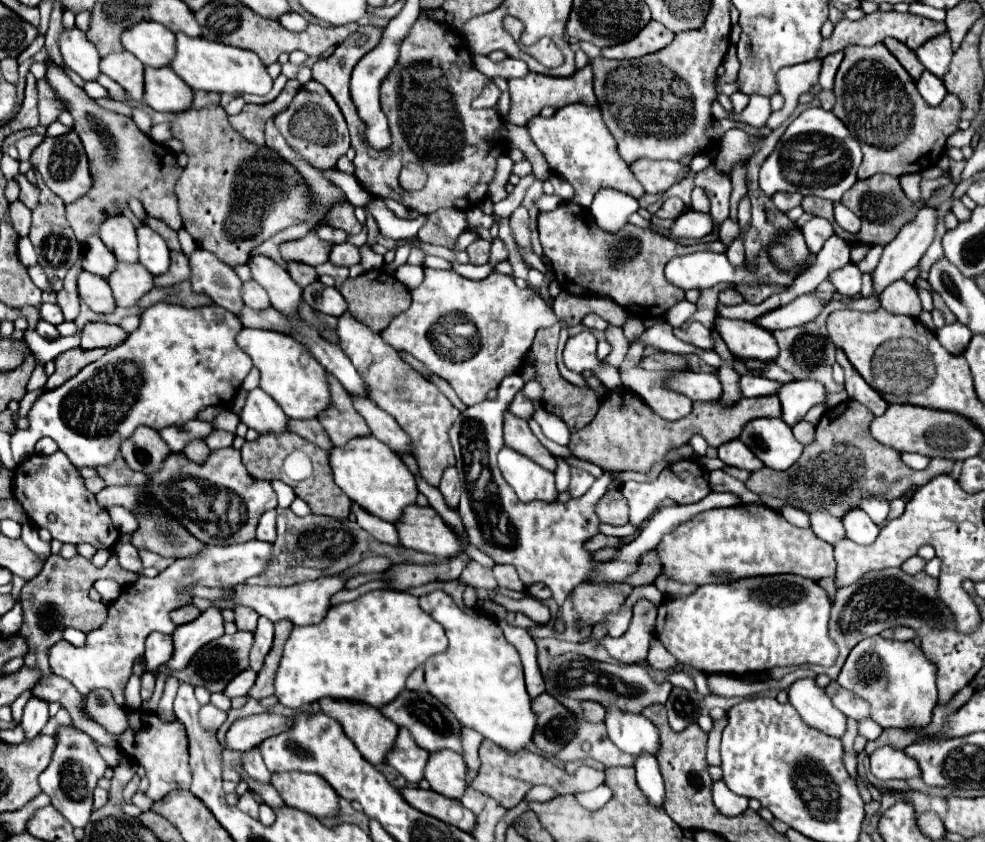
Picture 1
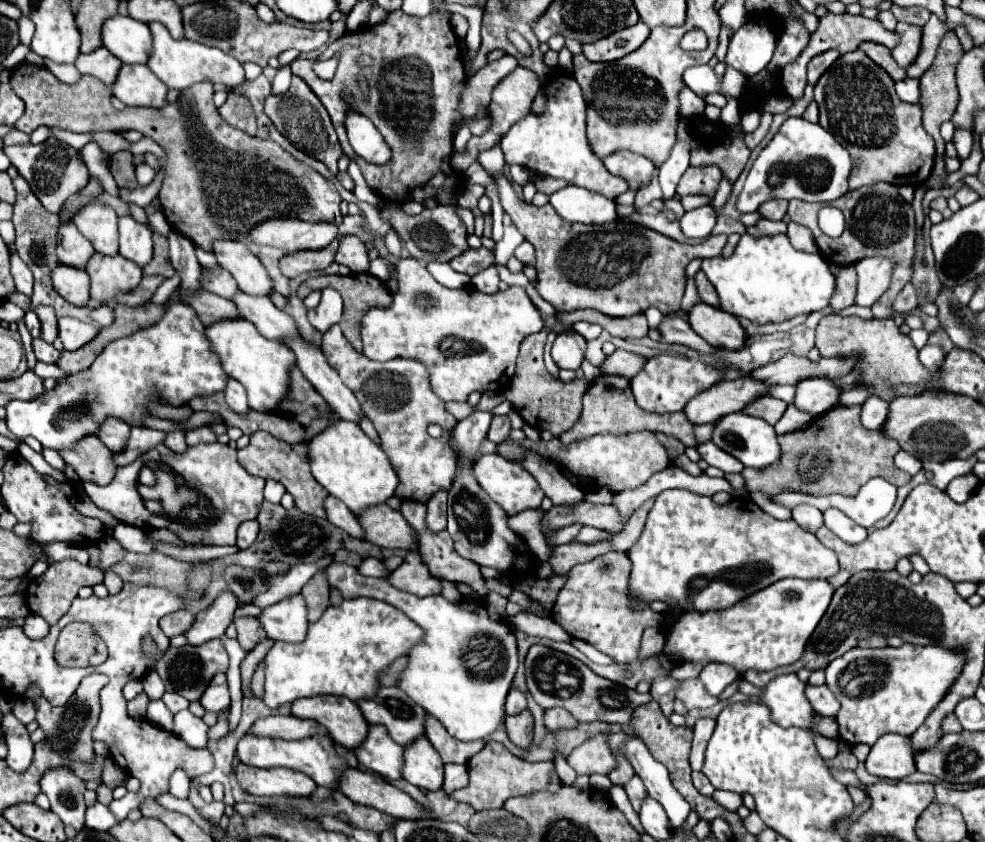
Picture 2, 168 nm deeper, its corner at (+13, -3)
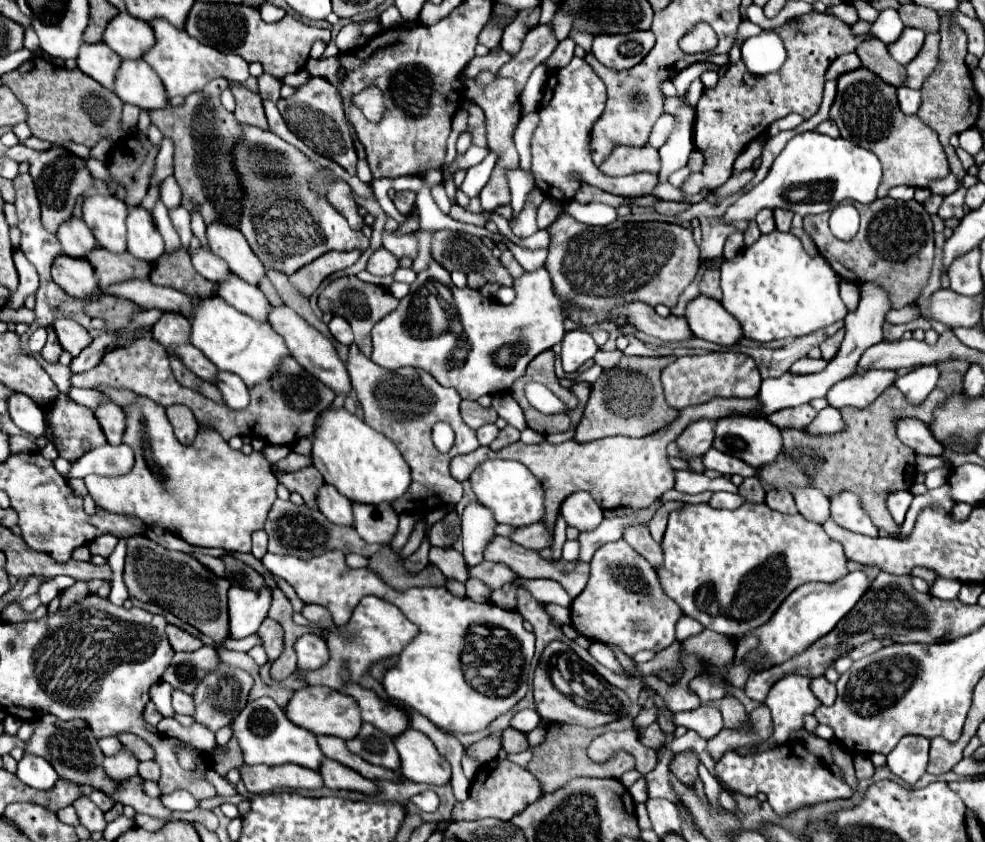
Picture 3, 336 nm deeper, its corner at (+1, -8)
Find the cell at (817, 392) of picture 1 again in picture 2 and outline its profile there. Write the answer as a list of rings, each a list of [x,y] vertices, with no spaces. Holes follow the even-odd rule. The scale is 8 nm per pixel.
[[[805,379],[797,383],[793,405],[811,415],[823,415],[837,405],[839,387],[827,379]]]

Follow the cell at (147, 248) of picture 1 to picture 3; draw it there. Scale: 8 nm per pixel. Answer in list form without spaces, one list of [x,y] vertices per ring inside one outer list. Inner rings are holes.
[[[143,206],[129,208],[127,216],[127,250],[147,262],[155,262],[163,254],[163,238],[153,224],[151,212]]]

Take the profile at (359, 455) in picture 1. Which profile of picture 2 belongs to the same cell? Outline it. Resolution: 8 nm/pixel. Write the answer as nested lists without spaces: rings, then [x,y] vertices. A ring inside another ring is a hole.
[[[339,421],[309,441],[309,463],[313,477],[333,497],[341,499],[351,511],[355,511],[355,515],[363,513],[371,505],[385,503],[393,497],[399,483],[383,449],[375,445],[359,425],[349,421]]]

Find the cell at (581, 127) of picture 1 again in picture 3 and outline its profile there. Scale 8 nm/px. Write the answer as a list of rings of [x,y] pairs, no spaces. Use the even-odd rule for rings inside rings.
[[[575,56],[565,68],[555,70],[549,76],[543,90],[541,106],[537,110],[539,126],[535,128],[531,138],[531,172],[535,176],[537,188],[545,196],[559,202],[563,202],[565,198],[567,202],[573,200],[581,182],[571,180],[571,172],[579,172],[585,184],[617,196],[643,196],[655,188],[657,174],[637,172],[623,178],[611,178],[611,176],[605,176],[595,164],[591,164],[589,132],[593,122],[601,116],[605,108],[605,98],[607,94],[605,94],[603,80],[593,72],[593,68],[583,58]]]

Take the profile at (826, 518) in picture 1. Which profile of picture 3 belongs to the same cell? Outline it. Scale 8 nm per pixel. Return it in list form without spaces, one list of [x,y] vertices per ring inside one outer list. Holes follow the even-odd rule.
[[[791,486],[789,492],[795,498],[799,514],[803,514],[807,520],[823,524],[829,518],[829,498],[823,492],[817,492],[817,488]]]

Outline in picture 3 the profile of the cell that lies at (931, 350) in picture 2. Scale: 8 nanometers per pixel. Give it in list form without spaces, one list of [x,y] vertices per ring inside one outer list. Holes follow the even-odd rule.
[[[925,366],[901,376],[895,382],[895,386],[909,404],[921,404],[929,396],[929,392],[937,386],[937,380],[939,380],[937,366]]]

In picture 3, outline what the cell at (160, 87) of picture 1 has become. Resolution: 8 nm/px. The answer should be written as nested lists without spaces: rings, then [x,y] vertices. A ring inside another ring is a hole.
[[[123,60],[115,74],[113,92],[125,102],[145,110],[167,106],[165,88],[145,60]]]

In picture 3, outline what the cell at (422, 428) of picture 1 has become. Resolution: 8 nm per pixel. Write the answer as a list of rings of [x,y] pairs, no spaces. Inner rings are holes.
[[[351,344],[349,350],[347,370],[363,410],[363,420],[373,430],[385,434],[399,448],[401,456],[411,468],[411,486],[403,494],[403,498],[391,502],[395,512],[427,514],[435,508],[457,504],[463,496],[463,484],[451,478],[449,462],[459,454],[469,454],[479,448],[475,430],[471,430],[459,414],[459,392],[455,388],[443,388],[431,374],[419,368],[399,368],[395,372],[385,370],[371,358],[363,356],[355,344]],[[435,422],[447,422],[455,430],[455,442],[449,452],[439,452],[431,440]]]

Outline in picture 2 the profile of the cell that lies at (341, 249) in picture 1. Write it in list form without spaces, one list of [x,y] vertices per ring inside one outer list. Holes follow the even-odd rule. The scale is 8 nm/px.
[[[345,235],[339,239],[339,251],[335,255],[335,263],[343,263],[351,269],[351,273],[365,273],[369,269],[367,247],[359,237]]]

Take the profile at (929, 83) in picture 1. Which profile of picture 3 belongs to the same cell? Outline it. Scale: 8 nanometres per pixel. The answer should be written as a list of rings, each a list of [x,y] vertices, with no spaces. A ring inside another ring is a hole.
[[[897,88],[897,100],[899,100],[899,108],[905,112],[905,114],[915,114],[919,110],[919,104],[921,104],[921,92],[919,90],[911,90],[911,88]]]

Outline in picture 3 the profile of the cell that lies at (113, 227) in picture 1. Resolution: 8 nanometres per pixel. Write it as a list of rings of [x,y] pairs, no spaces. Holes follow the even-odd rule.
[[[89,196],[83,200],[83,220],[91,228],[101,248],[125,252],[127,206],[117,196]]]

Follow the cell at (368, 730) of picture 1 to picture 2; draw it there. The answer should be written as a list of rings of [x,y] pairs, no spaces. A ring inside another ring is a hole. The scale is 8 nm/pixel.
[[[311,697],[311,699],[297,699],[291,705],[291,713],[301,719],[313,719],[323,725],[329,735],[347,751],[357,751],[367,739],[369,723],[363,719],[357,703],[351,703],[343,697]]]

